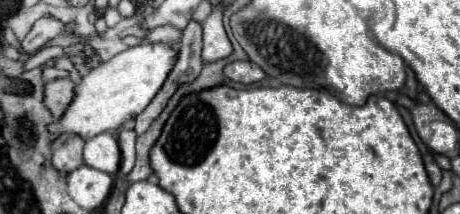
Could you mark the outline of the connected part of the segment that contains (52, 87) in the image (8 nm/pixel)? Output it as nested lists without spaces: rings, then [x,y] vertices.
[[[57,78],[57,80],[45,82],[43,104],[55,120],[63,114],[63,108],[67,108],[67,100],[71,100],[73,88],[75,88],[75,84],[69,78]]]

